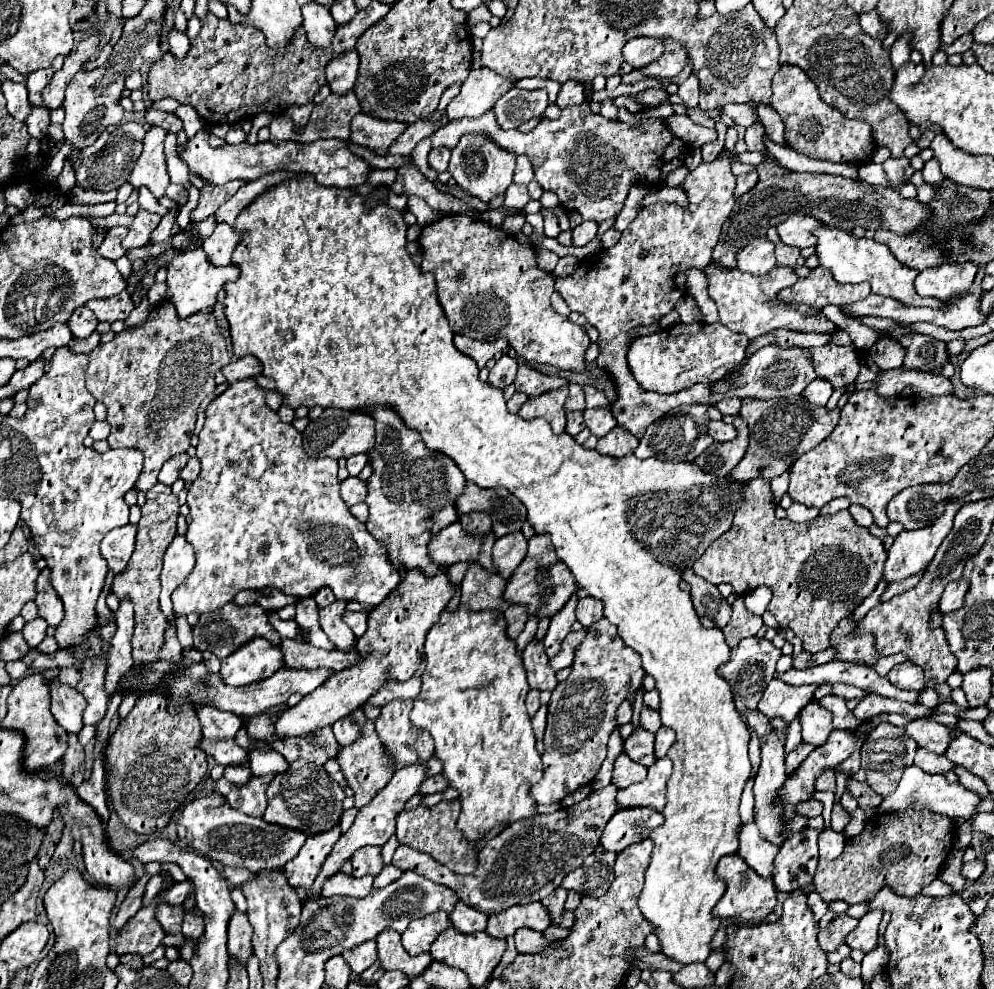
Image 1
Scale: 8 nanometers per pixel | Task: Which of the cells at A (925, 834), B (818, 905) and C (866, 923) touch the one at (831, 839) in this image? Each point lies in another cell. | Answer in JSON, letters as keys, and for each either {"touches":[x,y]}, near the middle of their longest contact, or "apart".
{"A":{"touches":[837,856]},"B":"apart","C":"apart"}

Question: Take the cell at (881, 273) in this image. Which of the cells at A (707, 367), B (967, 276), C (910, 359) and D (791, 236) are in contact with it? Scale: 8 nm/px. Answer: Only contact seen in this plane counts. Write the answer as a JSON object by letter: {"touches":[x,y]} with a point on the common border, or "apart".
{"A":"apart","B":{"touches":[925,296]},"C":"apart","D":{"touches":[815,235]}}

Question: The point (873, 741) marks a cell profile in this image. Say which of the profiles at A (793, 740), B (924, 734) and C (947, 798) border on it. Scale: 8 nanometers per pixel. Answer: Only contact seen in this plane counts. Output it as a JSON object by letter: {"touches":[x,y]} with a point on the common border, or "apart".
{"A":"apart","B":{"touches":[909,737]},"C":{"touches":[899,780]}}

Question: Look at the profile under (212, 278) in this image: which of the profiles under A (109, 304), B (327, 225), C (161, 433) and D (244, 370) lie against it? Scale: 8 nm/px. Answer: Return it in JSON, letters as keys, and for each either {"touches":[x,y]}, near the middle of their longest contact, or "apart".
{"A":"apart","B":{"touches":[234,279]},"C":{"touches":[187,316]},"D":"apart"}

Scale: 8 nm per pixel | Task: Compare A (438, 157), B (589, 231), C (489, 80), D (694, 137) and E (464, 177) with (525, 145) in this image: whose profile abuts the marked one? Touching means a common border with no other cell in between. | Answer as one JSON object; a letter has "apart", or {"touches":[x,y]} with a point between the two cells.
{"A":{"touches":[442,146]},"B":{"touches":[592,220]},"C":{"touches":[470,117]},"D":{"touches":[677,136]},"E":{"touches":[488,140]}}

